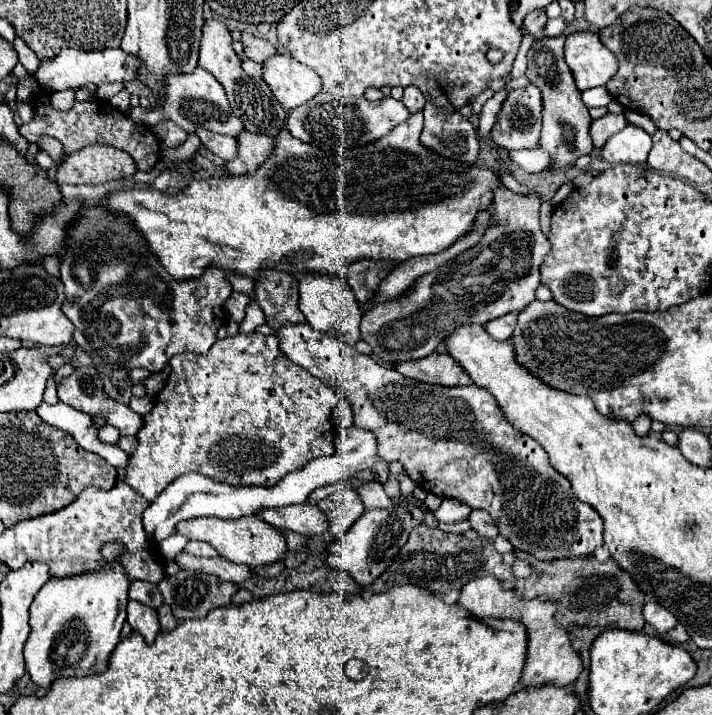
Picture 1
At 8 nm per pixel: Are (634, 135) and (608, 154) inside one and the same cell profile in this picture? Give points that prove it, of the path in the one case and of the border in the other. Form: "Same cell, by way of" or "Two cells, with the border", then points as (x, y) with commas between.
Same cell, by way of (607, 153)

